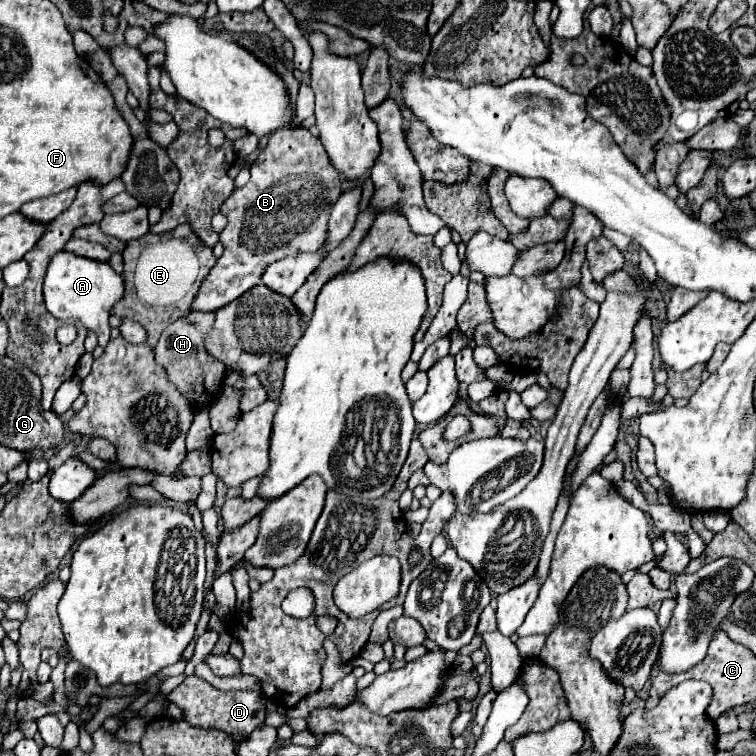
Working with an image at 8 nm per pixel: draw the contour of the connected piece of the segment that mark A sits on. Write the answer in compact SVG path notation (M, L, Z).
M57 252L47 266L43 282L43 300L47 310L59 320L81 322L87 330L93 330L99 338L99 346L105 348L109 342L109 310L123 296L123 278L113 272L107 262L97 262L71 252Z

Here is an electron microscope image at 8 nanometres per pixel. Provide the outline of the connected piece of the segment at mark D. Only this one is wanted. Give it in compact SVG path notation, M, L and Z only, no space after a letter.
M189 676L185 678L171 694L169 700L181 708L183 712L183 720L189 722L193 728L201 728L201 730L221 730L227 736L233 738L235 742L235 752L239 748L241 742L247 742L251 732L255 728L265 726L265 702L267 698L263 696L263 692L221 692L217 688L213 688L209 682L197 678L197 676Z

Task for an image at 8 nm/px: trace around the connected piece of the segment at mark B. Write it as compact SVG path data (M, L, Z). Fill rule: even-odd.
M279 128L269 136L267 146L259 154L259 158L251 166L251 180L245 188L233 192L225 204L221 206L221 214L227 216L227 226L219 234L219 242L223 244L223 256L209 270L201 288L191 304L193 312L215 312L217 308L233 302L253 286L261 284L261 276L265 268L285 256L295 256L299 252L315 252L319 244L323 244L323 234L327 228L327 216L331 212L331 204L341 194L341 178L335 168L331 168L329 156L321 142L311 136L305 128Z

